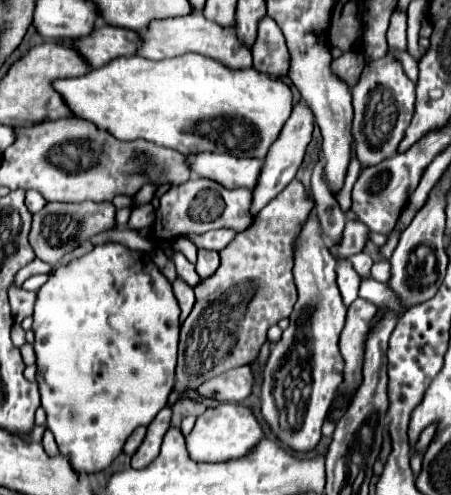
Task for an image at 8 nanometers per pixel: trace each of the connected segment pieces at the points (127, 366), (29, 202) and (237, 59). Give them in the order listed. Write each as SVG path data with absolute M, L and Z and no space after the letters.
M106 243L106 245L96 245L90 253L86 253L80 259L72 259L66 267L58 267L54 275L50 275L48 283L40 287L36 307L34 307L34 349L36 349L36 365L38 365L38 385L40 385L40 395L42 395L42 407L46 409L46 423L48 429L54 433L58 441L58 449L62 455L68 457L70 467L76 473L98 473L106 469L120 453L122 447L128 439L128 435L140 427L148 425L156 413L166 407L168 395L174 387L174 367L176 367L176 351L178 351L178 323L180 311L178 311L178 301L174 299L172 285L166 281L166 277L158 271L154 265L152 257L148 253L130 253L124 245L120 243Z
M28 191L26 193L26 207L30 209L30 213L38 213L40 209L44 209L46 199L42 195L38 195L36 191Z
M202 13L154 19L146 27L146 31L140 33L140 47L136 55L144 59L166 59L166 57L178 57L184 53L198 53L198 55L216 59L230 69L252 67L252 53L250 49L242 47L242 43L238 43L238 37L234 35L234 31L222 31L222 27L210 23Z

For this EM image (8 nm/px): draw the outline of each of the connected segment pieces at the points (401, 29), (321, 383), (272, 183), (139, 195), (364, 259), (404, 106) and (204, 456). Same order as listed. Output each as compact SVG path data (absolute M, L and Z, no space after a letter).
M394 11L390 17L390 27L388 27L388 45L394 49L404 51L406 49L406 13Z
M310 211L294 243L294 283L298 301L290 315L288 329L270 351L260 395L262 417L270 431L282 447L298 453L308 453L318 445L330 399L334 399L334 393L344 381L344 359L338 349L338 337L346 321L346 307L338 295L334 271L336 257L322 237L316 213Z
M302 101L292 109L292 115L290 119L284 123L282 131L280 131L280 137L274 141L274 145L270 147L266 159L264 159L264 165L262 165L262 171L260 171L260 177L258 177L258 183L252 191L252 205L250 205L250 215L252 219L256 219L258 211L262 207L266 207L274 195L278 195L294 177L296 177L296 171L304 159L304 151L312 139L312 129L314 129L314 115L310 113L310 107L306 107Z
M148 183L148 185L144 185L135 195L134 197L134 205L132 205L131 209L135 209L143 204L150 203L154 194L158 187L154 185L154 183Z
M358 253L358 255L350 257L350 261L352 261L354 269L358 271L358 275L360 275L362 279L368 279L368 277L370 277L370 269L372 269L372 265L374 265L374 261L370 259L370 255Z
M386 55L384 59L372 61L364 67L360 81L352 89L354 103L354 143L360 167L374 167L384 159L398 153L398 145L404 139L404 131L414 115L414 83L404 75L402 65Z
M222 403L218 407L206 409L196 419L194 429L186 435L186 449L194 461L222 461L246 455L246 451L250 451L250 447L254 447L260 439L262 439L262 427L248 407L236 403Z

